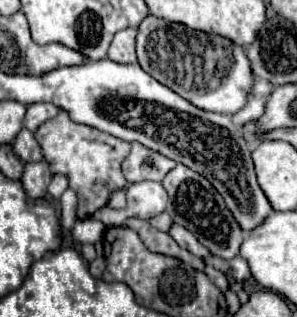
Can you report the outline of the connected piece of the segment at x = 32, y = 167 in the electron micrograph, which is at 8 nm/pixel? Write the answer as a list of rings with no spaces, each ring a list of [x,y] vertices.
[[[45,159],[37,161],[37,163],[23,163],[23,177],[21,183],[27,191],[29,197],[37,199],[43,197],[47,193],[47,185],[49,185],[49,165],[45,163]]]

